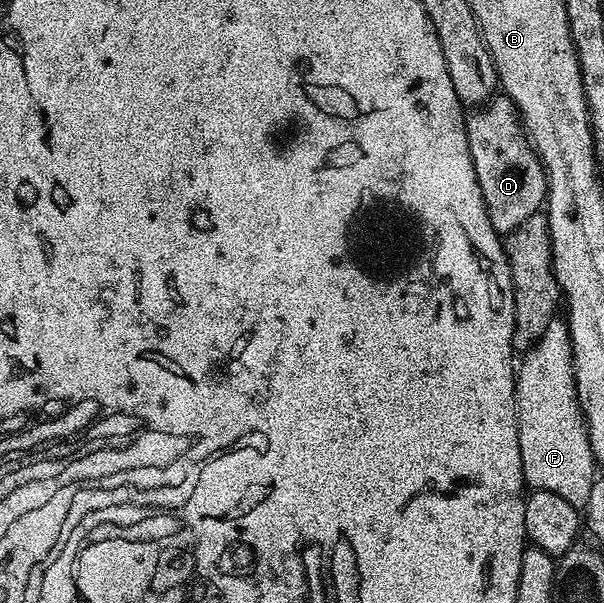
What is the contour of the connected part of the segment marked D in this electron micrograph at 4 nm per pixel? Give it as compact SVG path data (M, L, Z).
M497 94L487 104L477 107L476 112L465 119L468 145L470 146L470 158L474 162L474 174L478 174L478 186L482 190L482 198L488 207L490 222L494 230L501 234L512 232L526 218L530 218L536 212L545 207L548 199L548 176L544 172L544 164L540 161L531 142L528 141L528 133L520 122L520 113L516 111L516 103L510 97Z

